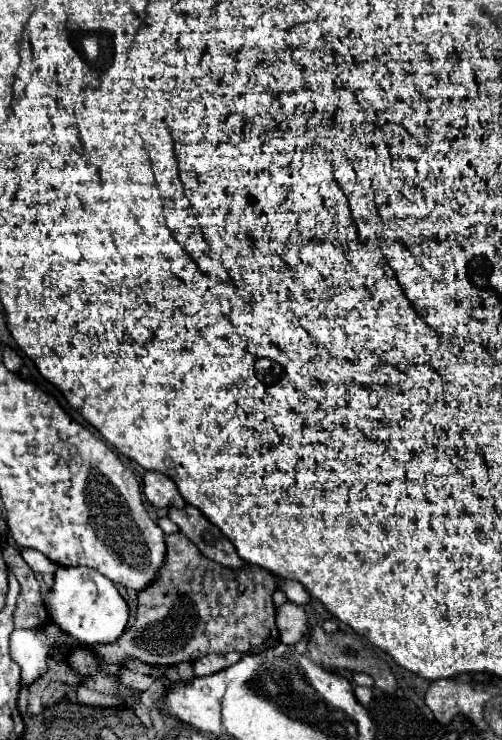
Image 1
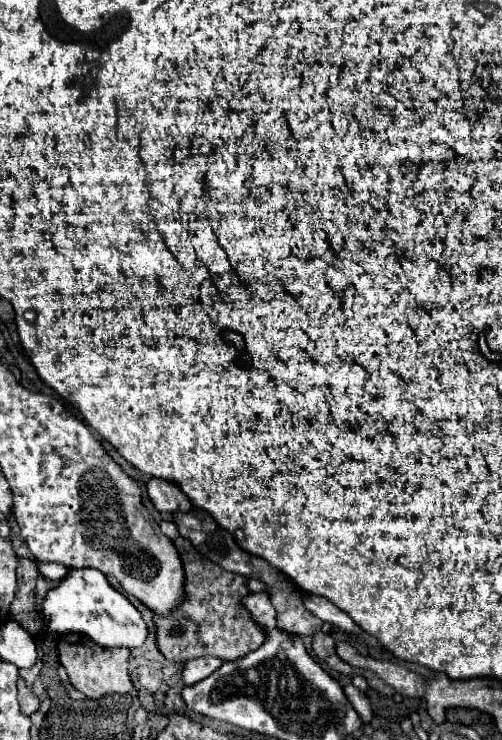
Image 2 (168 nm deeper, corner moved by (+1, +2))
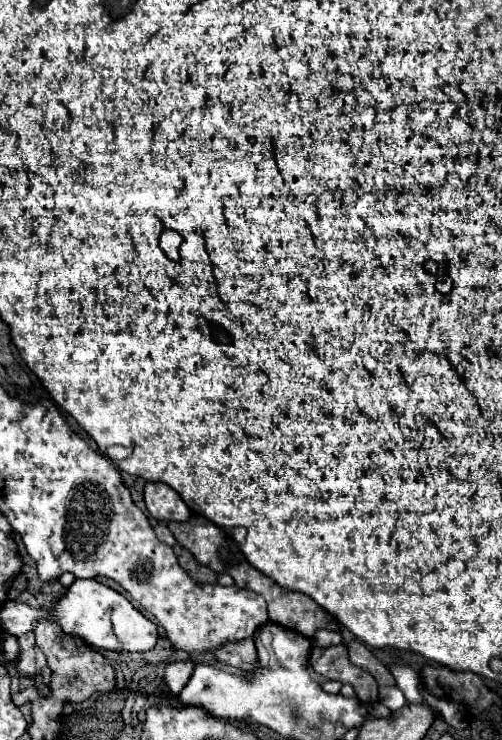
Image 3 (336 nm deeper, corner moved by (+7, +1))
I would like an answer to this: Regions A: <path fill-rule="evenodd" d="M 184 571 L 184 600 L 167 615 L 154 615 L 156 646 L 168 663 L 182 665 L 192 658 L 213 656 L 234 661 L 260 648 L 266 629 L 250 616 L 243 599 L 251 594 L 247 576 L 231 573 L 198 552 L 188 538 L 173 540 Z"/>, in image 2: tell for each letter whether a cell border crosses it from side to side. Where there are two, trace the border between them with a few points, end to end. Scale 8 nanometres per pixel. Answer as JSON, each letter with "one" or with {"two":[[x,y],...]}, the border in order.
{"A":"one"}

